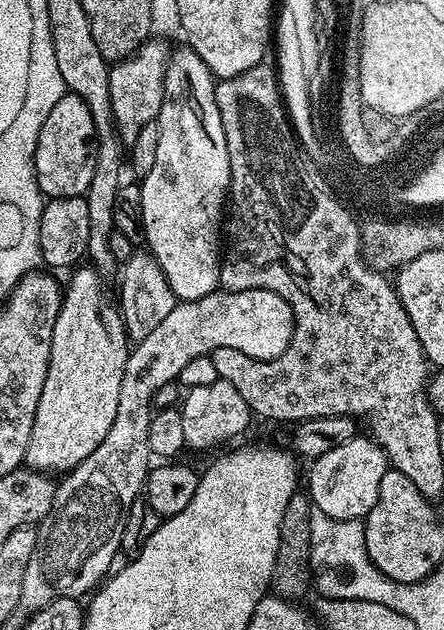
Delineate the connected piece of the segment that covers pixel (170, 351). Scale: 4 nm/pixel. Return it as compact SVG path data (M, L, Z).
M219 290L199 300L175 303L172 314L168 314L168 318L164 318L164 322L160 322L160 326L156 326L152 334L141 337L131 347L130 357L124 366L124 382L120 382L120 402L116 406L116 422L112 422L112 430L104 434L104 442L100 442L100 446L96 446L96 450L92 450L92 454L88 454L84 462L65 473L63 480L66 481L59 483L54 489L52 510L48 510L46 517L37 525L36 550L32 550L32 558L28 558L28 567L24 569L21 607L26 608L27 613L50 604L57 596L85 597L91 590L97 589L111 571L110 563L113 562L114 555L119 555L122 547L126 515L132 502L143 495L146 474L152 467L148 438L154 392L160 386L175 383L180 370L184 370L184 366L188 366L192 358L208 356L218 348L236 350L257 360L275 360L277 356L284 354L284 350L288 350L293 333L292 306L288 306L288 302L280 298L280 294L272 294L272 290Z

